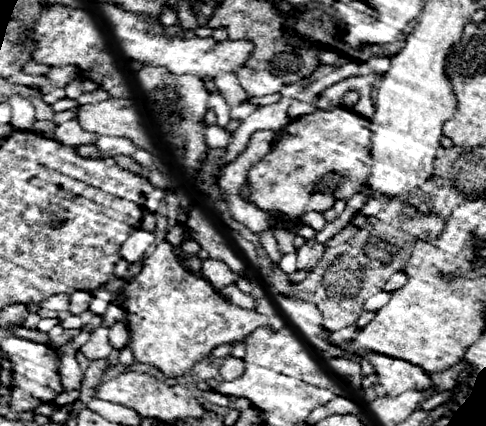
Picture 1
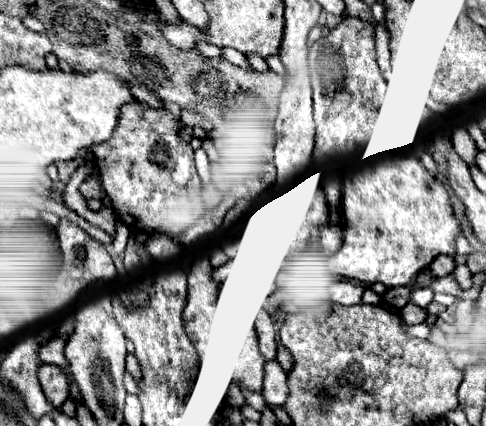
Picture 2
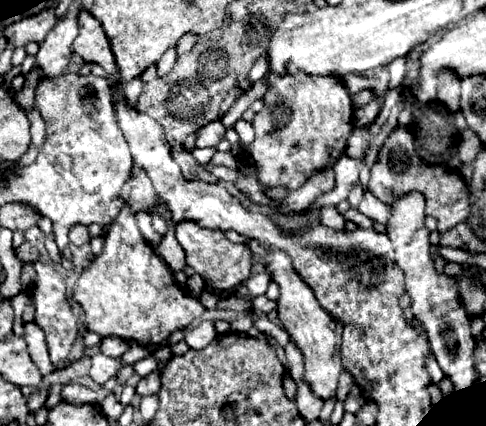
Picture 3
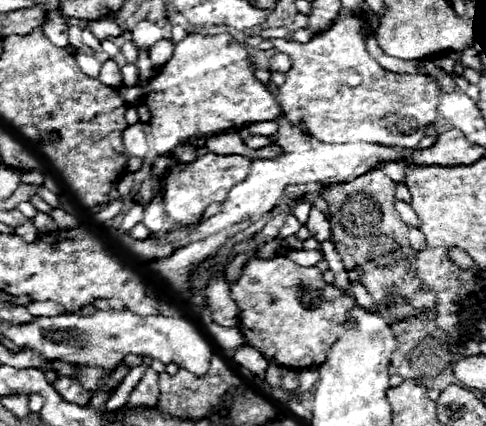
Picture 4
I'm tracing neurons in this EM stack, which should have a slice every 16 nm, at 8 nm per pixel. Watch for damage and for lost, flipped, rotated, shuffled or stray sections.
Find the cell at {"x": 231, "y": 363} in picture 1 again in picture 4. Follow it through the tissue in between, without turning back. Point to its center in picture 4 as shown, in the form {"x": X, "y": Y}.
{"x": 281, "y": 63}

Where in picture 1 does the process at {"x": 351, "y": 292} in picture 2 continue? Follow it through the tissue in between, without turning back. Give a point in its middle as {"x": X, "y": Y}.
{"x": 133, "y": 247}

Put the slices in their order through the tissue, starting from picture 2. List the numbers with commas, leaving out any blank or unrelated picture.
2, 4, 3, 1

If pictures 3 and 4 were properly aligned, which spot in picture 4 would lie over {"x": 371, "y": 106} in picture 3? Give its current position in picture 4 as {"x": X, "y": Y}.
{"x": 280, "y": 385}

